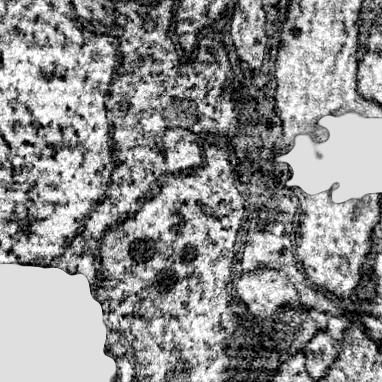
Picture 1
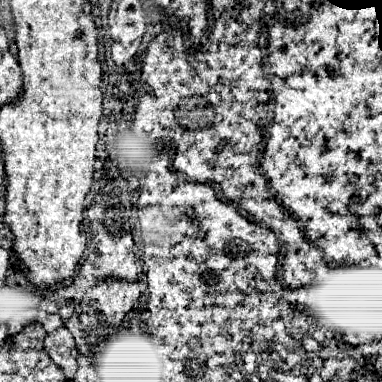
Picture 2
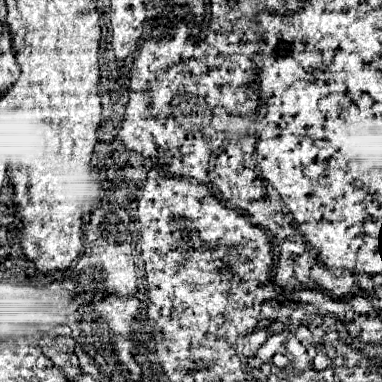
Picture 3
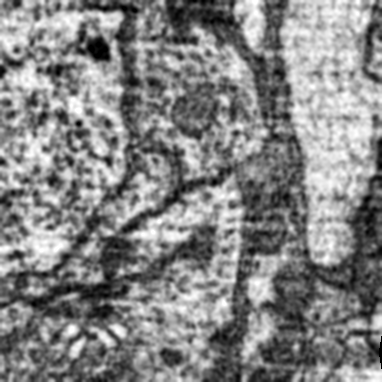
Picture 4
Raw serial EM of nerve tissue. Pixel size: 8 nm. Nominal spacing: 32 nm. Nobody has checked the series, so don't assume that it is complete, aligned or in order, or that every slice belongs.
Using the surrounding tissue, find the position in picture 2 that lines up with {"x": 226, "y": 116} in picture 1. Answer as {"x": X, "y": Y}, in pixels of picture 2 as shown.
{"x": 150, "y": 115}

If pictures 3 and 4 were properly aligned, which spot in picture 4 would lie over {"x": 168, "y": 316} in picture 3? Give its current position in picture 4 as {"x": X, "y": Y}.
{"x": 213, "y": 318}

